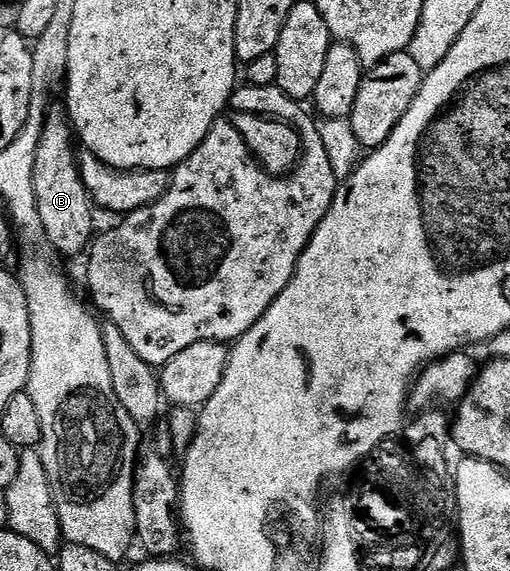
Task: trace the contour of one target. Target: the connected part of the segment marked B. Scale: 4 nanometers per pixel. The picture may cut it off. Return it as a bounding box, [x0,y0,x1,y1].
[30,105,94,256]

